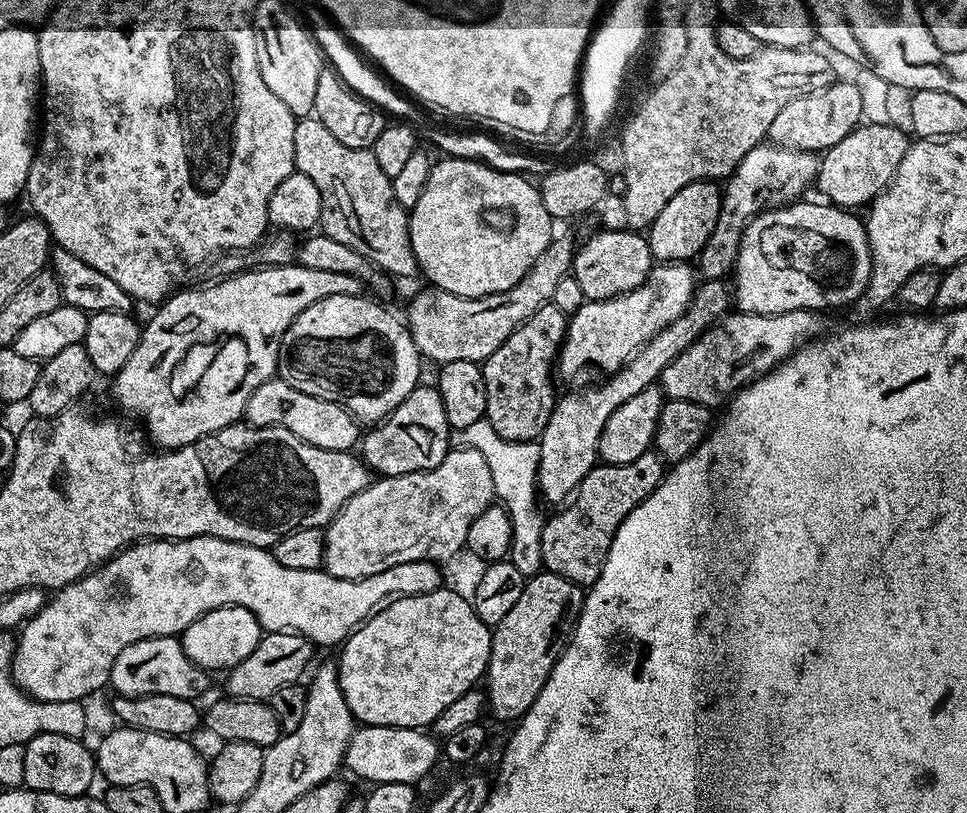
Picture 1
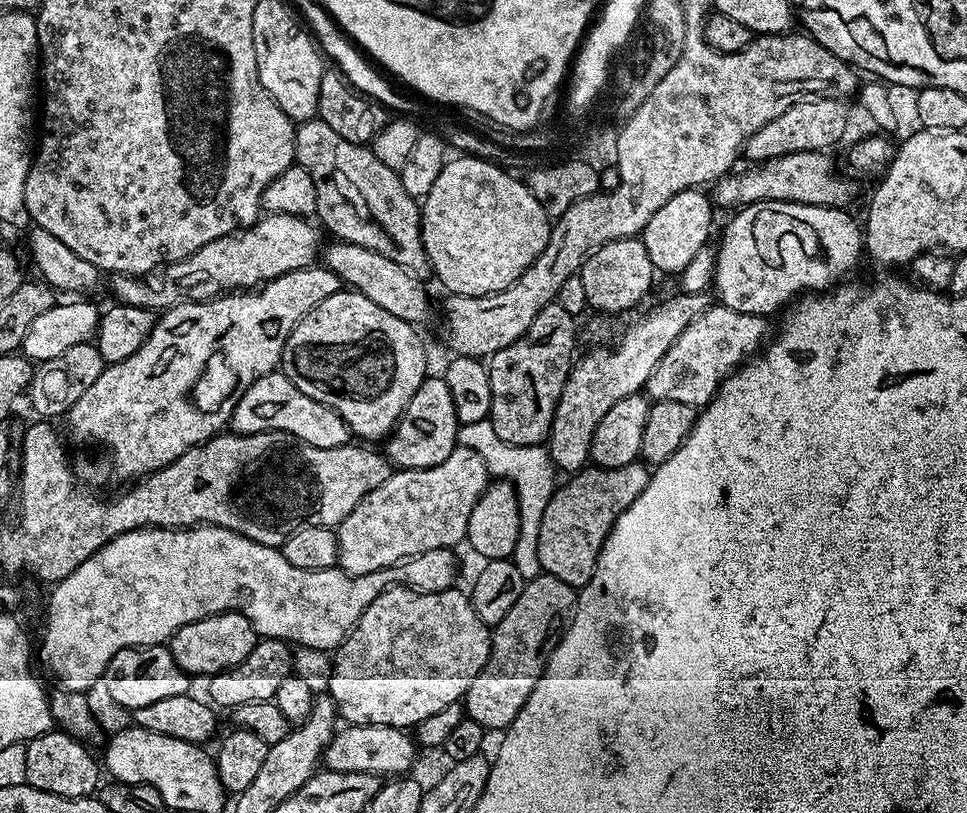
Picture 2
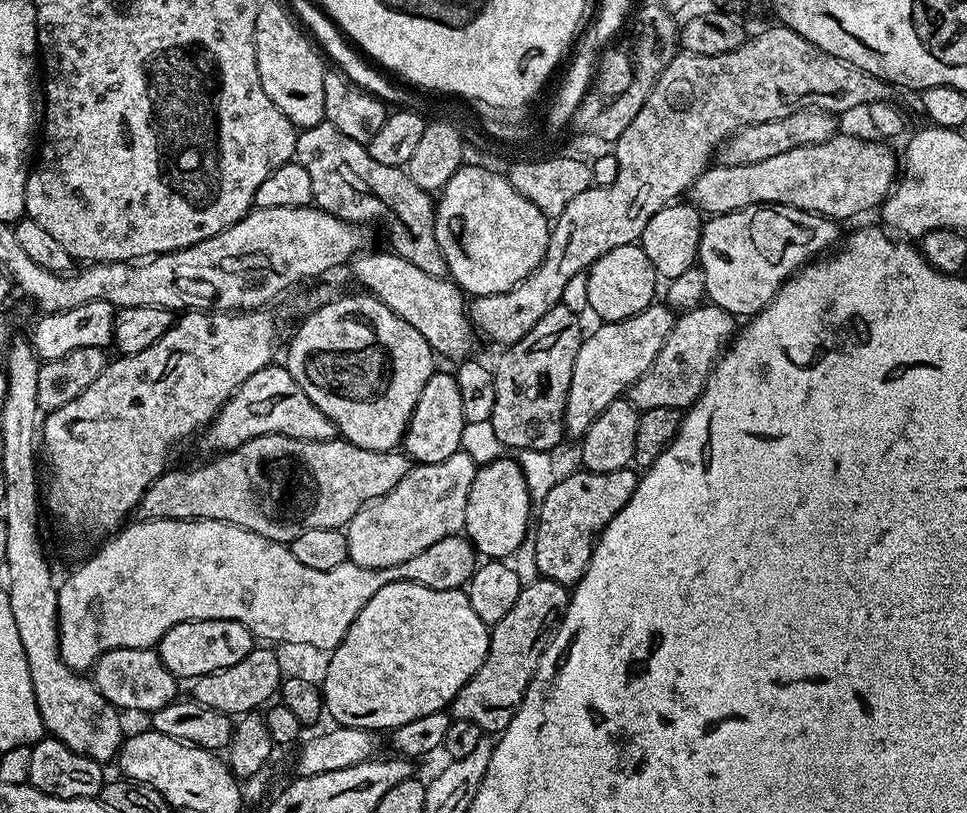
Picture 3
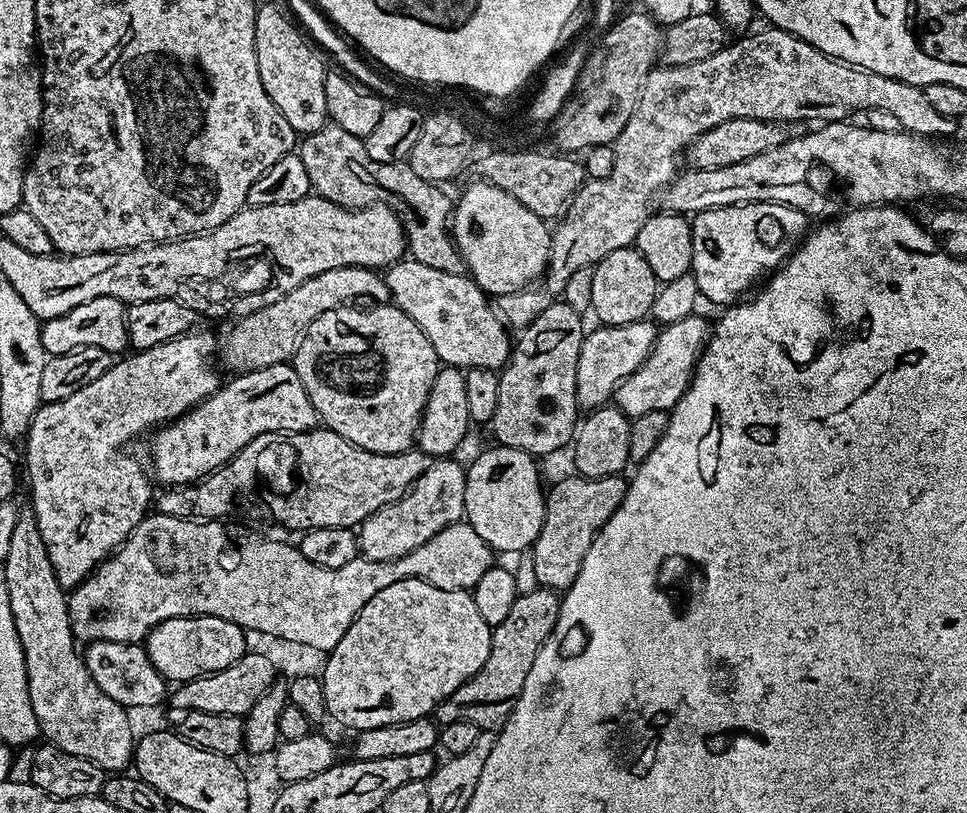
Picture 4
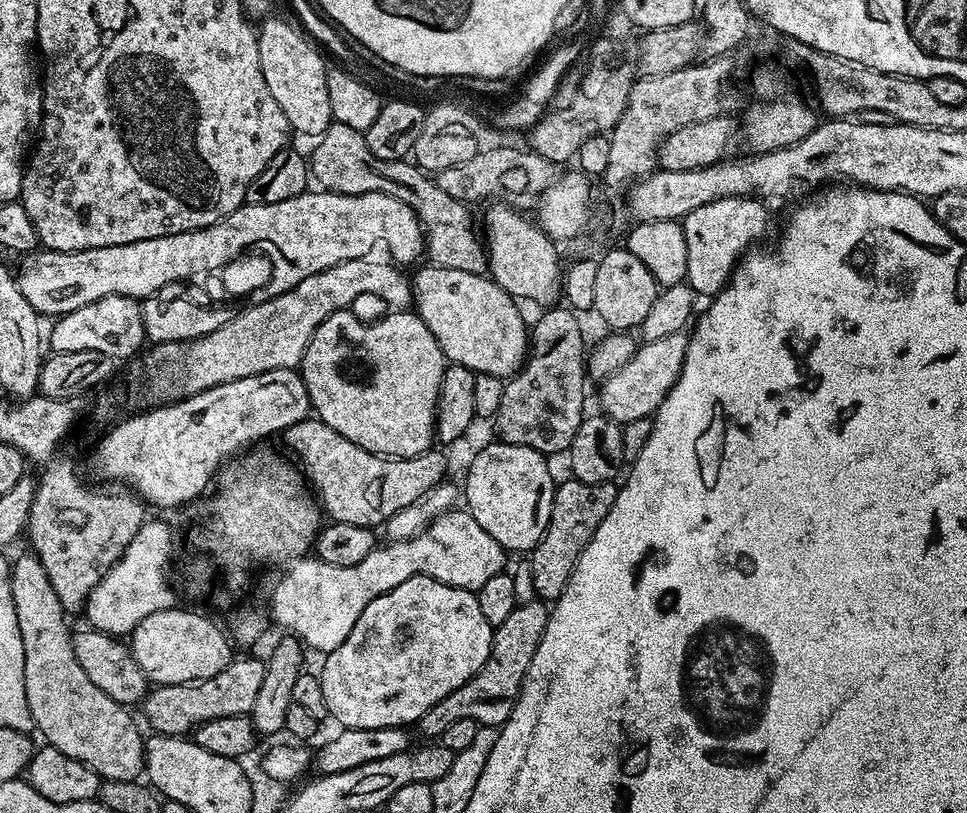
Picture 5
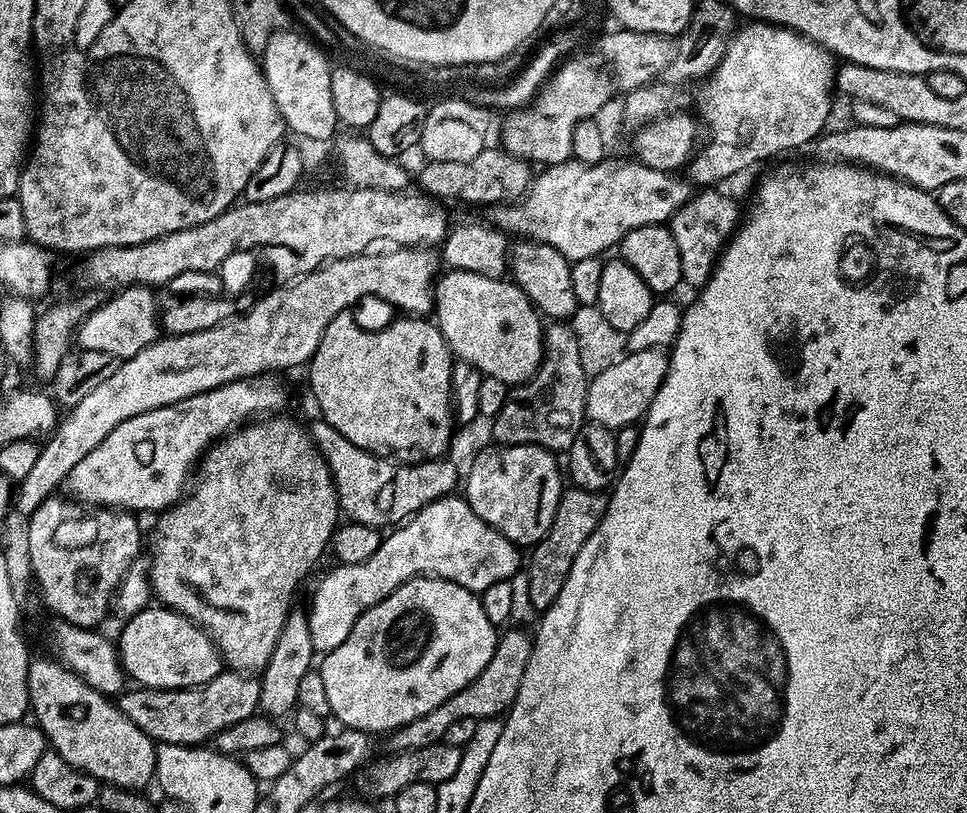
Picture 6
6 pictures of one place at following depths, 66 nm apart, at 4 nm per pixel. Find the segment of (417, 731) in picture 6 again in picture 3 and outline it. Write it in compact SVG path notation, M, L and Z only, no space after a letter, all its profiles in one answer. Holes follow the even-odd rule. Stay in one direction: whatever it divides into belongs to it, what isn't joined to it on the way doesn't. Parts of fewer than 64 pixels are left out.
M537 578L523 585L514 606L497 624L491 625L488 637L488 653L482 666L462 686L462 690L450 705L453 720L475 722L485 734L499 734L516 716L520 700L536 667L540 654L559 628L564 612L568 609L570 592L565 585Z

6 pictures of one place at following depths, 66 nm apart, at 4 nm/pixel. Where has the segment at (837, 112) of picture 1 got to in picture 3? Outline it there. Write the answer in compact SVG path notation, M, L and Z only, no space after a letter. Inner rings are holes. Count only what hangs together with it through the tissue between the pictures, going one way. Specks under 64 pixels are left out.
M803 108L786 118L774 118L770 122L747 124L730 134L714 149L714 160L722 166L750 166L750 162L763 162L765 158L774 158L777 154L786 154L786 150L798 150L798 146L810 146L829 140L837 135L837 117L830 112Z

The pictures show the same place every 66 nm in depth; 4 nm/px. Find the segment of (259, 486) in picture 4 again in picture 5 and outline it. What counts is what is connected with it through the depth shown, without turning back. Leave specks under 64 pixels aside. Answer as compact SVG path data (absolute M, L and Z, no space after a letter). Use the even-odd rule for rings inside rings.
M318 418L290 426L282 434L282 440L300 455L299 463L314 489L323 515L332 522L350 522L350 526L370 529L383 526L390 517L398 514L398 510L406 510L410 502L418 502L426 490L447 477L444 475L448 472L448 460L437 450L401 460L379 456L370 450L362 450L362 446L350 442L350 438L342 438L338 430L326 426L326 422Z

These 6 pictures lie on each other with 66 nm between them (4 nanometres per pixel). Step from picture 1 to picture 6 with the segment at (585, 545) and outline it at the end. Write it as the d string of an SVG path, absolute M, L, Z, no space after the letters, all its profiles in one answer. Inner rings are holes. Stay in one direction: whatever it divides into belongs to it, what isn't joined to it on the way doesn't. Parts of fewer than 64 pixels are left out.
M568 486L563 489L557 512L554 514L552 528L534 545L530 552L532 557L529 560L527 557L526 560L526 575L530 582L530 602L537 613L543 614L550 606L554 606L558 594L562 594L562 586L566 586L566 578L570 574L570 566L574 566L574 558L578 558L578 550L582 550L586 538L592 535L598 522L602 522L607 509L608 496L604 492L591 492L575 486Z

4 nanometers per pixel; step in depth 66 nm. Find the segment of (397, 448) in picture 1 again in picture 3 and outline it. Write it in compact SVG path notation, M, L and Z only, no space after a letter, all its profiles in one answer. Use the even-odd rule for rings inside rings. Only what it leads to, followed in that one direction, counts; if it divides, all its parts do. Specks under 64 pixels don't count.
M433 371L426 386L422 386L422 394L418 398L418 406L414 406L414 414L410 414L410 422L402 441L403 451L416 464L446 462L450 454L461 451L464 426L462 394L458 391L455 375L451 371Z

